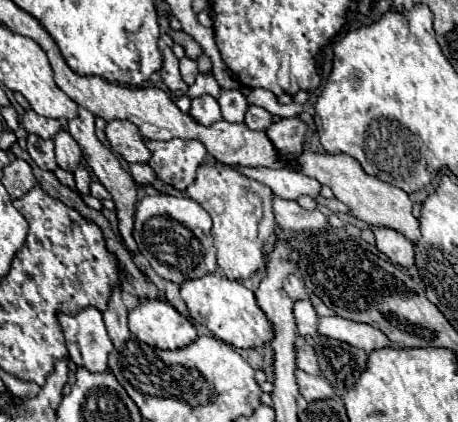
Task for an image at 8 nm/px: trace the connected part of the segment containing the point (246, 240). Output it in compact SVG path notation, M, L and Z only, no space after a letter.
M200 164L198 168L198 176L196 182L192 186L186 188L186 196L190 196L192 200L196 200L212 218L214 226L212 226L212 236L214 236L214 246L218 250L218 266L220 270L230 278L230 280L248 280L252 278L260 268L266 266L264 260L264 244L268 242L268 238L274 234L276 230L276 218L274 218L274 210L272 210L272 202L274 202L274 192L262 184L256 182L248 176L244 176L242 172L238 172L234 166L224 166L224 164Z

